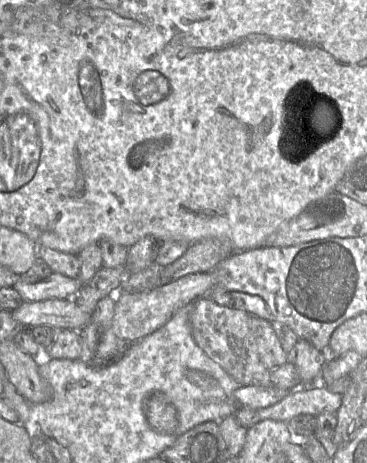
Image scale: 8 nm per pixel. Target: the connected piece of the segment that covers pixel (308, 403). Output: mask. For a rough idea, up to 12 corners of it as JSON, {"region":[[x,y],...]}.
{"region":[[321,382],[302,385],[268,407],[265,419],[336,413],[342,395]]}

